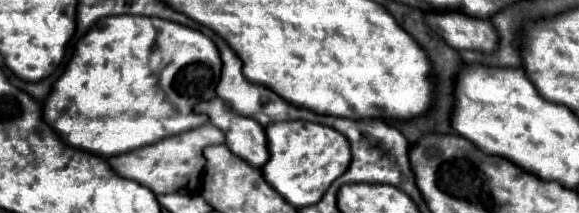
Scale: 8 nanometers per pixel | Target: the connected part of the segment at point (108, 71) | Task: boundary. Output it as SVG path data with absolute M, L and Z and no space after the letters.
M105 17L75 45L73 59L45 101L43 117L61 135L63 143L77 149L93 151L101 157L133 151L207 123L207 115L195 115L193 107L203 97L215 97L221 65L215 43L191 27L157 17Z

